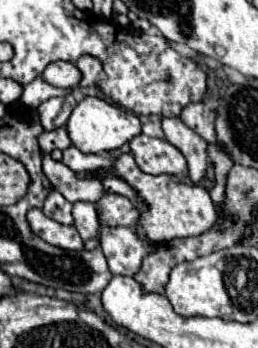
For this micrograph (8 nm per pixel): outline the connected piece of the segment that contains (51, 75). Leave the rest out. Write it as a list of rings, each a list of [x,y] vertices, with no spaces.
[[[55,62],[45,68],[43,78],[59,88],[75,88],[81,82],[81,70],[73,62]]]

